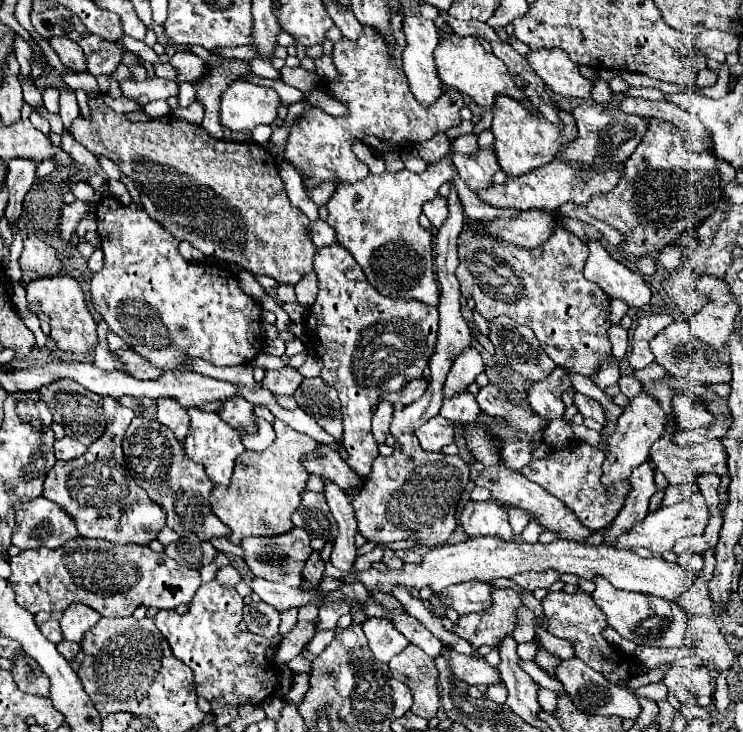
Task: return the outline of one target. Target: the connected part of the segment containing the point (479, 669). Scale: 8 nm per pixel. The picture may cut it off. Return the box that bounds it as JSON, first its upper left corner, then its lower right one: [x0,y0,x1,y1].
[440,647,500,685]

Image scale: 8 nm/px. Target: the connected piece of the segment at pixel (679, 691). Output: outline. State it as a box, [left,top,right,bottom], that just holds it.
[664,667,712,707]

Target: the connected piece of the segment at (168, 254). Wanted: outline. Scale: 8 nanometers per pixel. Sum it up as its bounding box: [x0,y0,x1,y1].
[92,197,262,371]

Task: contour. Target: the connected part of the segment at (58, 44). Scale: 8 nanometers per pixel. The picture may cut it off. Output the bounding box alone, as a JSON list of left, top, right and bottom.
[50,37,86,73]

